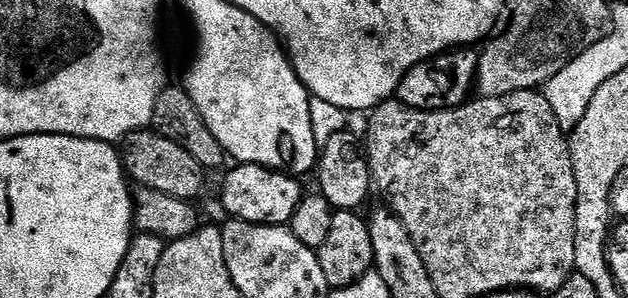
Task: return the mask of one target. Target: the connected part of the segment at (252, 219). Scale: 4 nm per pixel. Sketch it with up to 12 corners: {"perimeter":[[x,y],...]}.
{"perimeter":[[257,163],[220,187],[225,216],[291,224],[306,194],[297,176]]}

